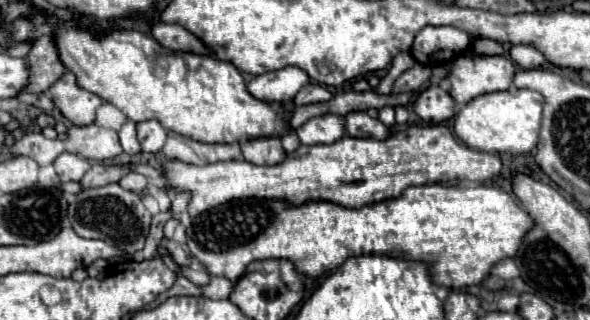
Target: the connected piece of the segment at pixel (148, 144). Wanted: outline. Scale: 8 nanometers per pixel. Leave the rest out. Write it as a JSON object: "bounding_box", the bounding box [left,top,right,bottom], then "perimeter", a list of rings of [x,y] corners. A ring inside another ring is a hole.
{"bounding_box":[136,120,168,152],"perimeter":[[[158,120],[138,122],[136,134],[138,134],[138,140],[140,140],[144,152],[160,152],[166,142],[166,136],[168,136],[168,132],[162,128],[162,124]]]}

